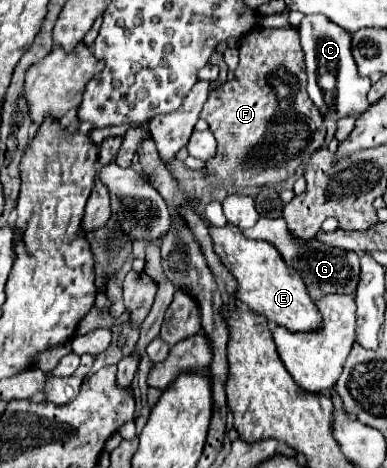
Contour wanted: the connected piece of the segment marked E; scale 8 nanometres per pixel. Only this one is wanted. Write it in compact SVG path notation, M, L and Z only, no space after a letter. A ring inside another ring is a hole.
M225 225L221 229L211 227L209 235L213 241L213 251L237 281L237 299L241 299L241 303L291 331L319 329L321 315L313 299L307 295L303 277L285 265L283 257L277 253L277 249L273 249L273 245L247 239L241 229L233 229L233 225Z

